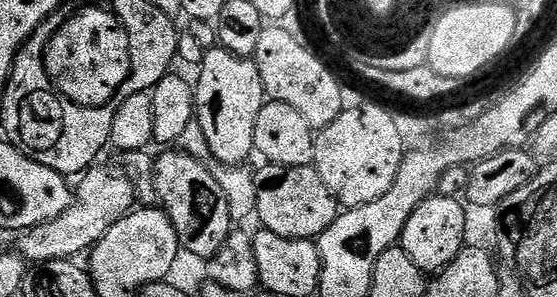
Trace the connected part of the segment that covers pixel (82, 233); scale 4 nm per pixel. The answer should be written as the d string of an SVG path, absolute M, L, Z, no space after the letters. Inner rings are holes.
M93 165L79 179L80 187L75 187L72 206L66 208L62 216L41 226L35 226L32 230L25 230L19 235L18 253L24 257L25 262L47 264L75 259L75 254L80 254L83 250L84 253L91 251L93 246L100 243L102 236L106 236L106 232L114 228L114 224L118 224L118 220L132 213L138 199L136 189L132 187L127 174L123 169L116 167L115 170L112 166L100 165Z

